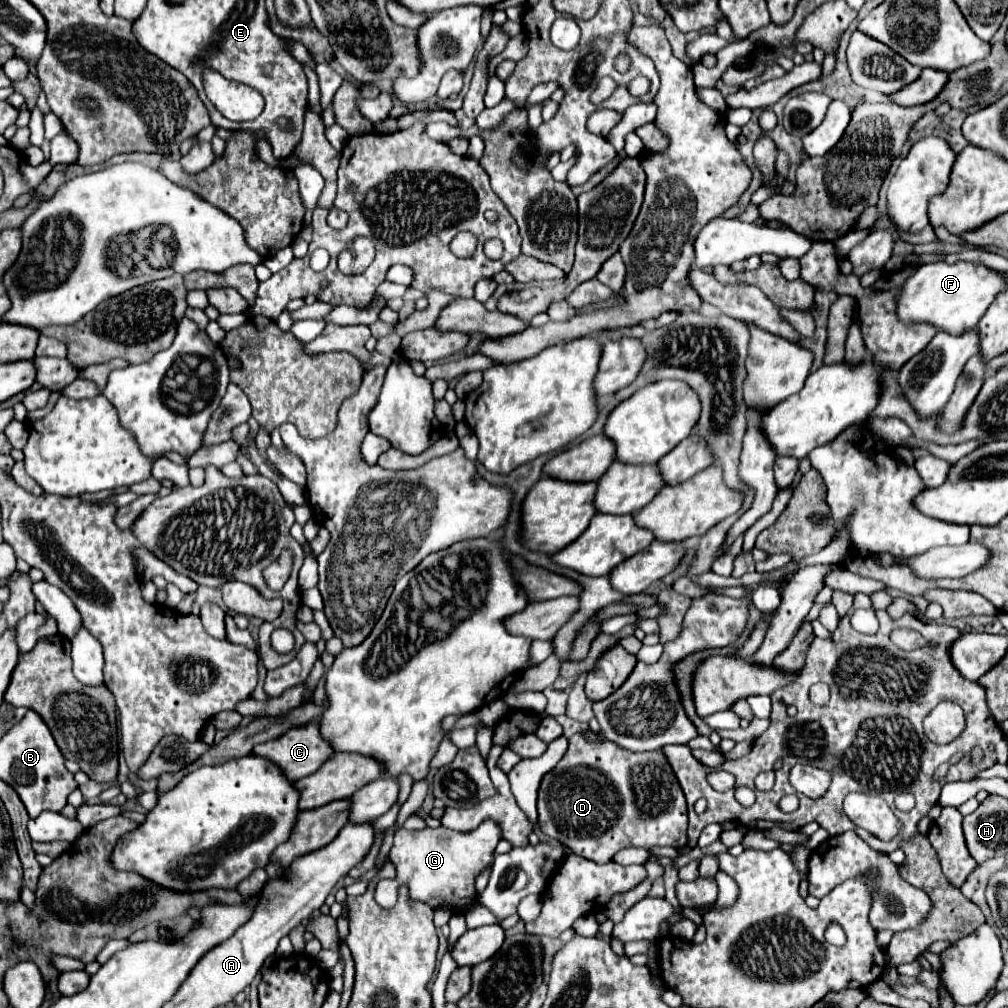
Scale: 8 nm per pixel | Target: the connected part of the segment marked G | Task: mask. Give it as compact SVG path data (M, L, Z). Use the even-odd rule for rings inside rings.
M482 822L476 830L468 834L458 834L454 830L440 828L424 828L424 830L396 830L394 846L390 850L390 860L396 866L396 880L408 886L408 894L412 902L424 902L436 910L450 908L466 914L470 905L477 901L478 894L474 890L474 882L478 874L492 866L494 850L500 842L502 832L498 830L498 822Z

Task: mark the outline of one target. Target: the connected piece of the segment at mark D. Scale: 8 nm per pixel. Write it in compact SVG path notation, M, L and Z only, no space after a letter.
M582 734L570 738L570 748L564 758L548 772L540 784L538 792L538 822L546 836L558 840L562 846L570 848L574 854L604 864L614 858L614 854L626 846L640 846L652 850L654 846L672 846L676 850L686 846L686 800L682 788L666 762L666 756L656 752L630 752L614 746L614 742L602 738L590 742Z

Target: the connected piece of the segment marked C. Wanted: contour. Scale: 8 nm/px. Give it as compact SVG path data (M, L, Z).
M308 722L304 726L288 730L278 740L270 740L270 742L262 742L262 744L254 746L254 754L272 760L276 766L280 766L284 770L284 774L288 776L290 782L296 782L304 776L314 774L334 754L334 748L330 746L330 742L326 742L326 738L322 738L320 724L318 722Z

